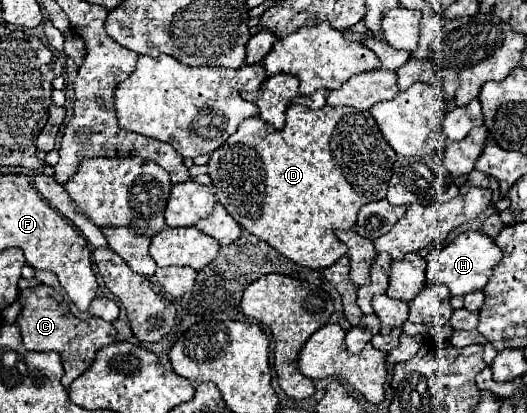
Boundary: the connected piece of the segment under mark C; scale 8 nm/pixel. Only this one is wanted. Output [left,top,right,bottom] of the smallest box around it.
[16,288,116,388]

